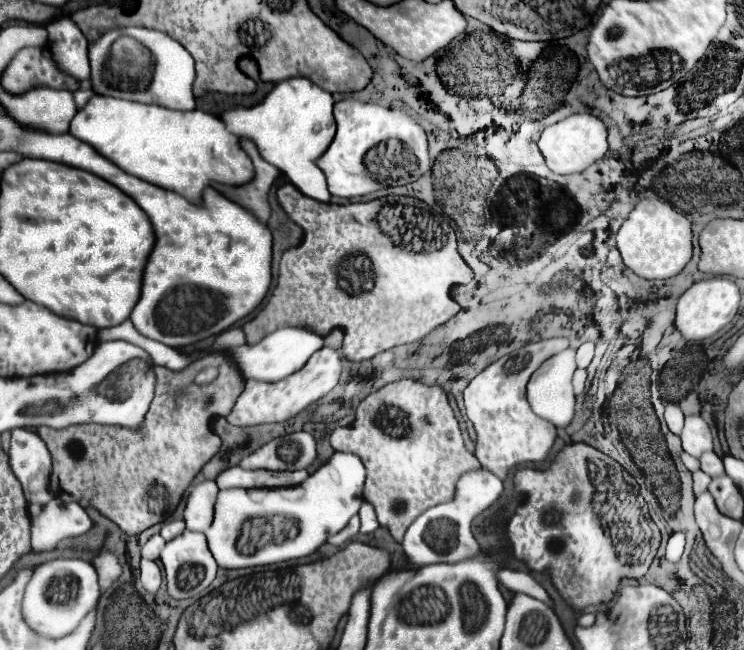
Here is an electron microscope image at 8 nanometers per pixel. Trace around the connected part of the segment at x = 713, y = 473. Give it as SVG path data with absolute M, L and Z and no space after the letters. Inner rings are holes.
M708 451L700 457L700 469L704 473L708 473L710 477L718 477L718 475L724 475L724 465L722 465L722 459L714 453L714 451Z

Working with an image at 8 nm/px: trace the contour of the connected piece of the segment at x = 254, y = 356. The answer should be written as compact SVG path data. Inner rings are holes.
M284 327L278 329L270 335L266 335L260 343L254 345L238 345L238 347L228 347L222 351L228 351L228 355L232 355L232 359L236 359L236 363L240 363L240 373L244 379L260 379L260 381L280 381L288 375L292 375L294 371L298 371L300 367L304 367L304 363L310 359L312 351L322 349L322 337L302 329L302 327Z

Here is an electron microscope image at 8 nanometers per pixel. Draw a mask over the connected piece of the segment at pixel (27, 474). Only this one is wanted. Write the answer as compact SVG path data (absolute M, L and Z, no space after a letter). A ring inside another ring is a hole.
M12 429L10 445L10 467L18 481L28 503L46 505L52 495L48 491L48 479L52 471L52 457L46 443L30 429Z

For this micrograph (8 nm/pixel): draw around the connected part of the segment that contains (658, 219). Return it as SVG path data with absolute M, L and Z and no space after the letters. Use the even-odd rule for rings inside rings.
M642 199L630 211L616 233L616 249L628 269L644 279L668 279L678 275L692 257L690 219L662 199Z

